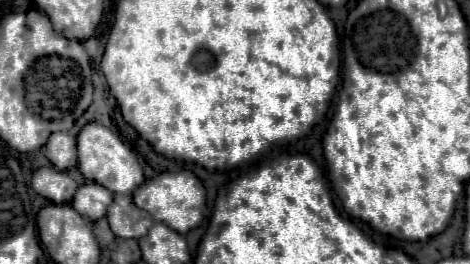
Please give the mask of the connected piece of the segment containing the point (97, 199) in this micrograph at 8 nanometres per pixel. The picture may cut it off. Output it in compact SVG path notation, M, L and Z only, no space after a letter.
M87 182L87 184L77 188L71 206L83 218L89 218L91 222L97 222L105 216L111 202L113 202L113 194L107 188L95 184L95 182Z

